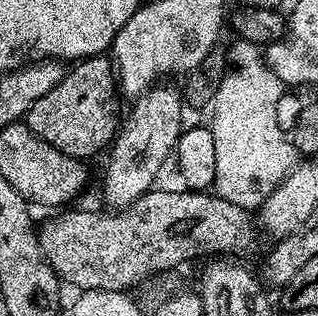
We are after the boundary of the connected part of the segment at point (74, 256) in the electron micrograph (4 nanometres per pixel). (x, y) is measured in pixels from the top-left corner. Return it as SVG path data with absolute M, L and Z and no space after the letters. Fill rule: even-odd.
M154 187L127 209L104 211L105 213L92 213L89 209L77 209L74 213L58 212L61 213L58 217L51 218L39 229L45 262L56 271L58 278L66 286L74 285L74 290L124 293L132 290L132 285L143 280L145 276L151 277L155 273L177 269L180 265L195 260L200 253L213 253L209 255L245 253L256 243L258 230L255 228L254 214L250 210L235 207L235 203L227 203L227 199L218 197L213 191L177 189Z

